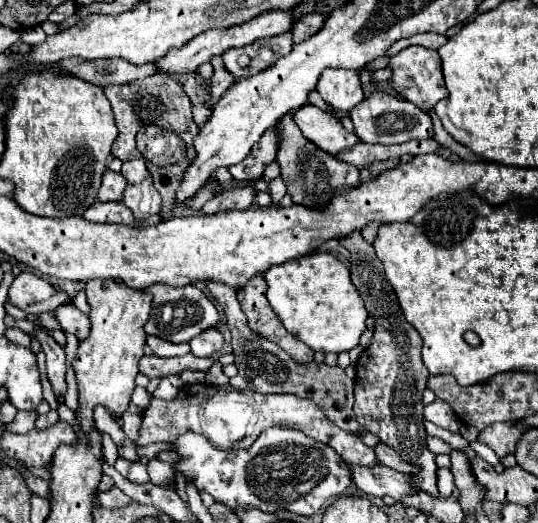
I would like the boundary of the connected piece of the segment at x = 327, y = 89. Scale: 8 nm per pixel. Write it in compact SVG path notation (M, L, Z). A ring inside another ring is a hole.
M331 69L323 71L317 91L327 105L337 111L351 111L357 103L363 101L363 89L359 85L359 73Z

